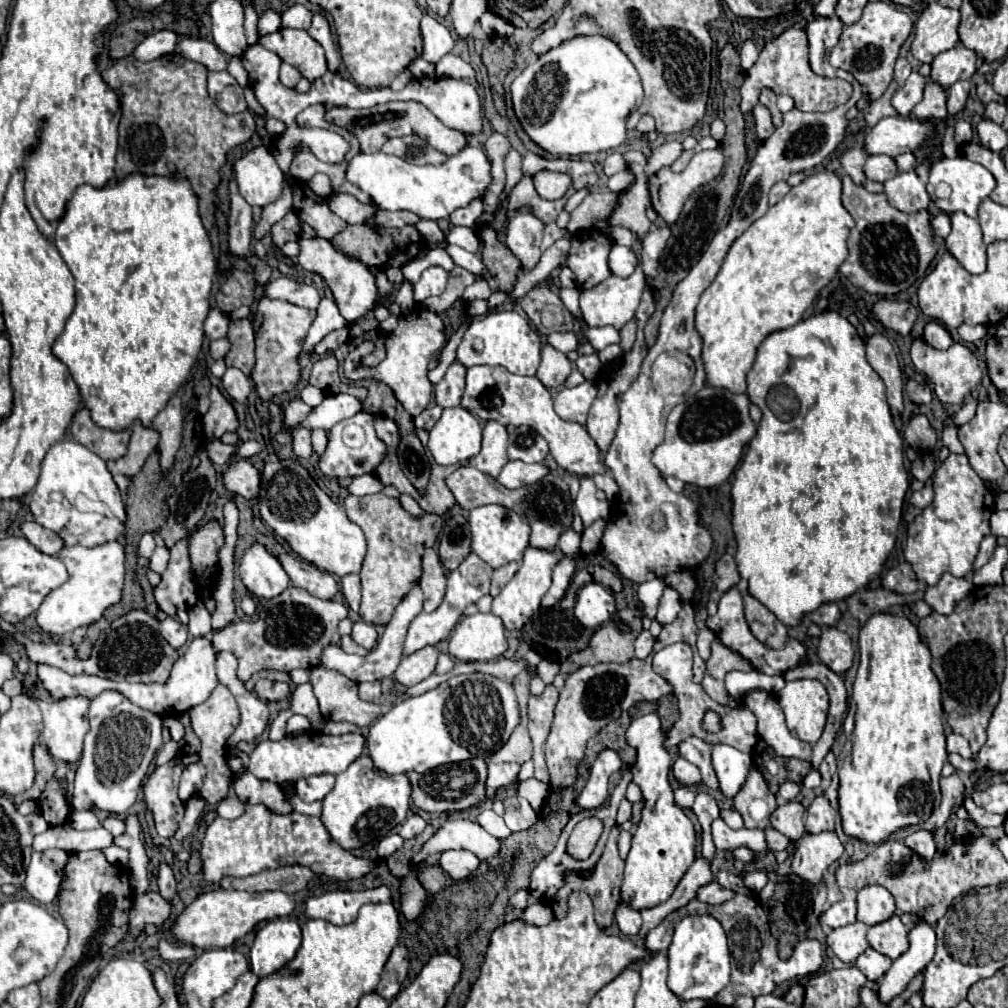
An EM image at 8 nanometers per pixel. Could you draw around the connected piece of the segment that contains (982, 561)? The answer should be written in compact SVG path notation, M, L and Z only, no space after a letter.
M986 535L982 539L982 543L980 543L980 553L978 553L976 561L974 561L974 569L980 569L982 565L986 565L986 561L992 557L994 549L996 549L996 537L994 535Z

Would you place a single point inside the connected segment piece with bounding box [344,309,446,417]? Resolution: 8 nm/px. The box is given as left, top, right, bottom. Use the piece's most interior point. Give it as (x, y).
(409, 347)

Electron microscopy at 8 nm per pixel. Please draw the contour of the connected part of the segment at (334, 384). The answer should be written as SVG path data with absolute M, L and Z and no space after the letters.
M326 355L322 359L318 359L312 367L310 373L310 385L322 389L326 395L336 395L336 393L348 393L354 395L358 401L366 399L366 389L364 387L354 387L354 385L346 385L340 383L338 377L338 361L334 355Z

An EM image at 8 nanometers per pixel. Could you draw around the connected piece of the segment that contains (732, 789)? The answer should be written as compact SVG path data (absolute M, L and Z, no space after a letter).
M714 745L712 765L720 783L720 793L732 799L744 785L752 769L752 759L748 753L742 753L730 745Z

